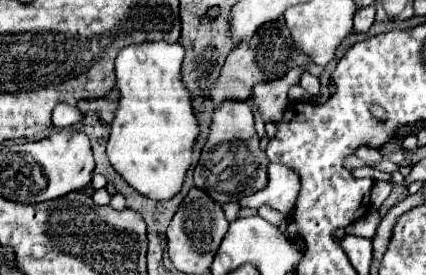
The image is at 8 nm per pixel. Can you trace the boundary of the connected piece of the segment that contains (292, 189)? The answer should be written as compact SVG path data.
M270 164L268 166L268 186L260 190L258 194L252 194L250 198L242 198L240 206L246 208L260 208L262 204L268 204L276 208L278 212L286 216L292 214L294 202L300 192L300 178L294 170L290 170L284 164Z

